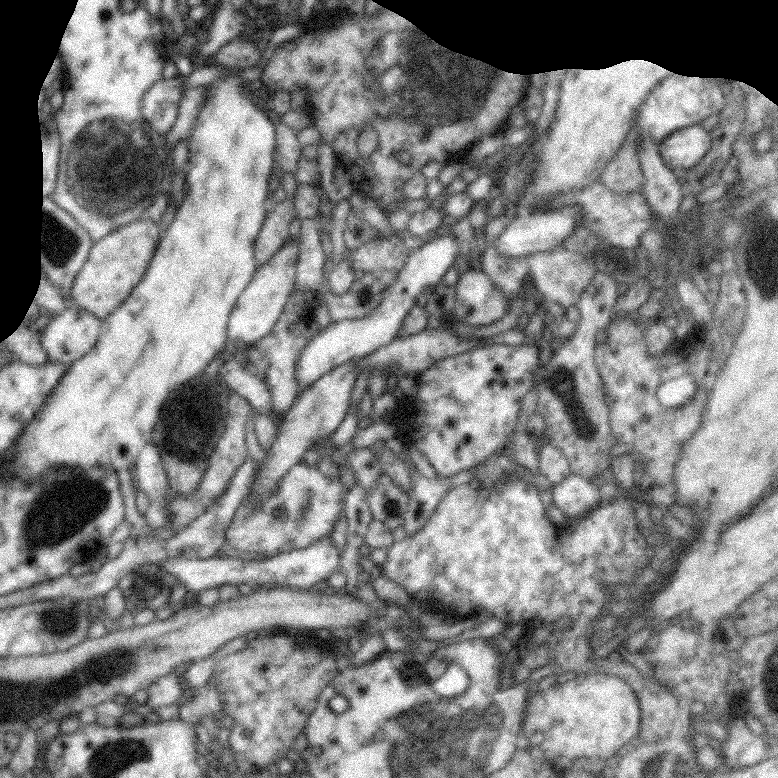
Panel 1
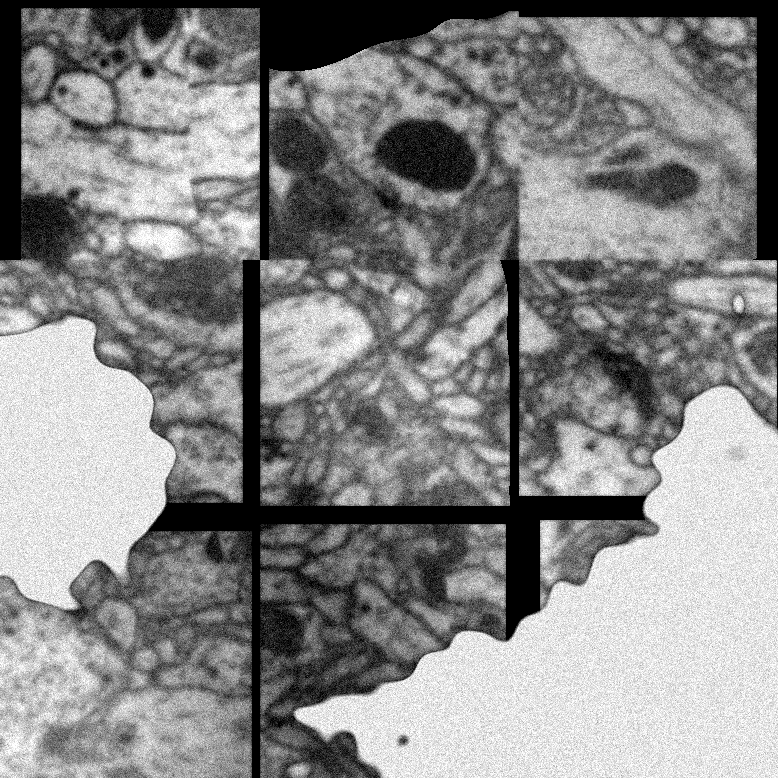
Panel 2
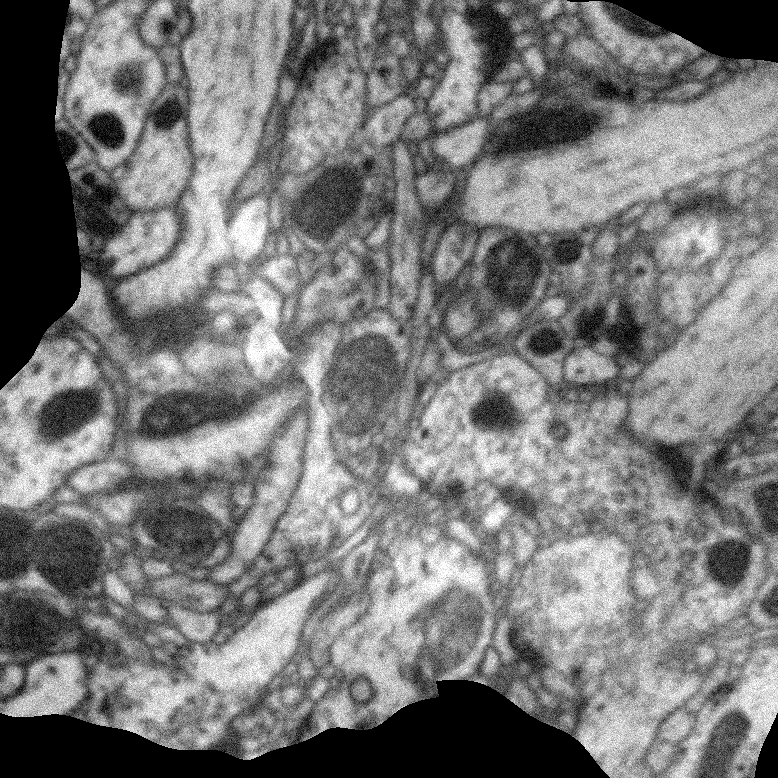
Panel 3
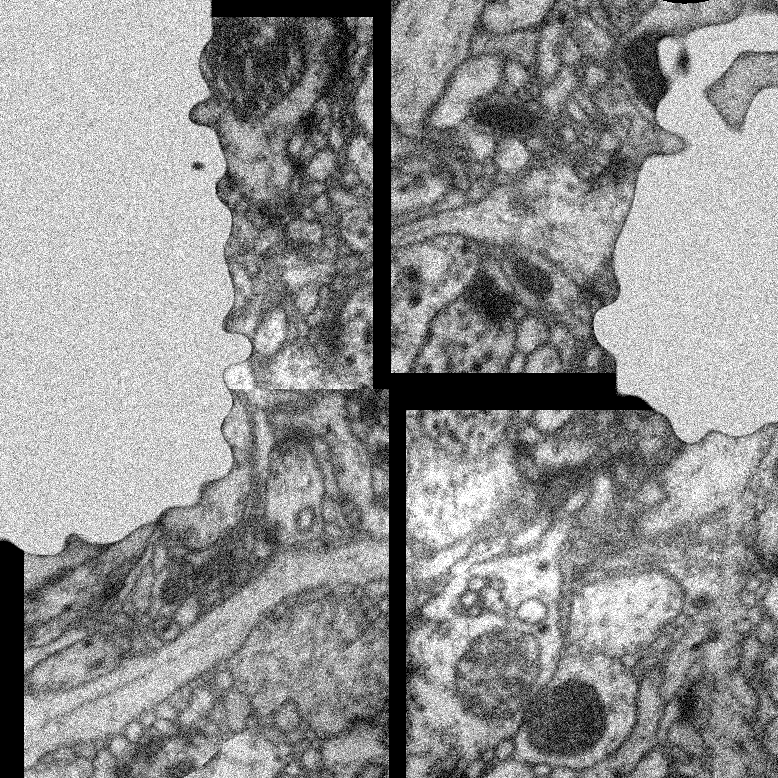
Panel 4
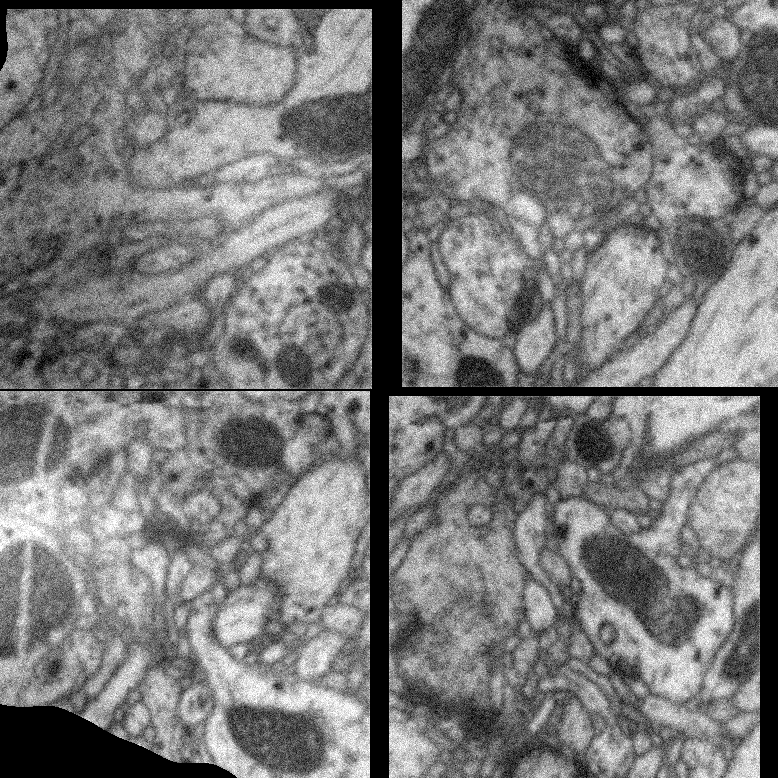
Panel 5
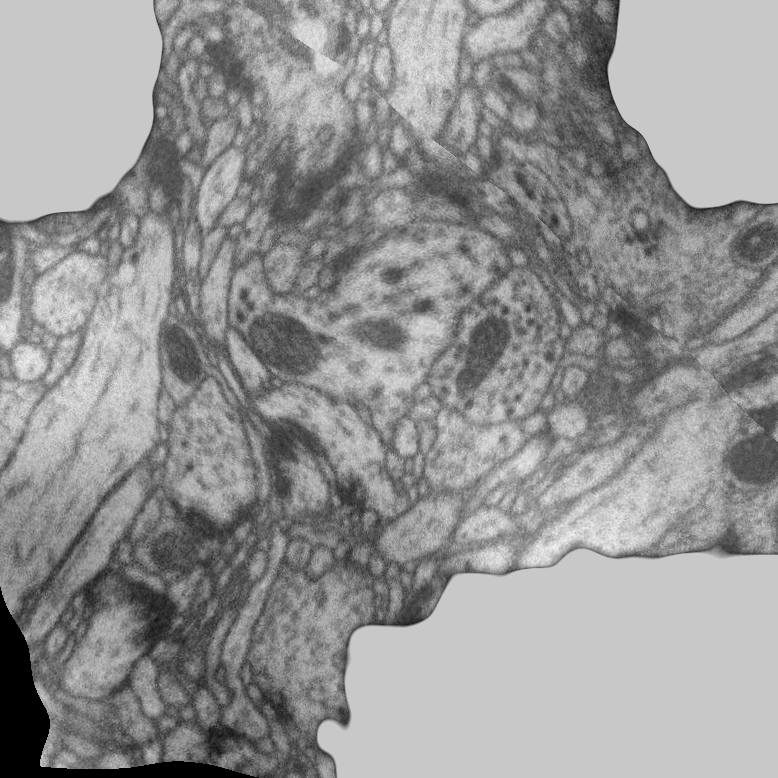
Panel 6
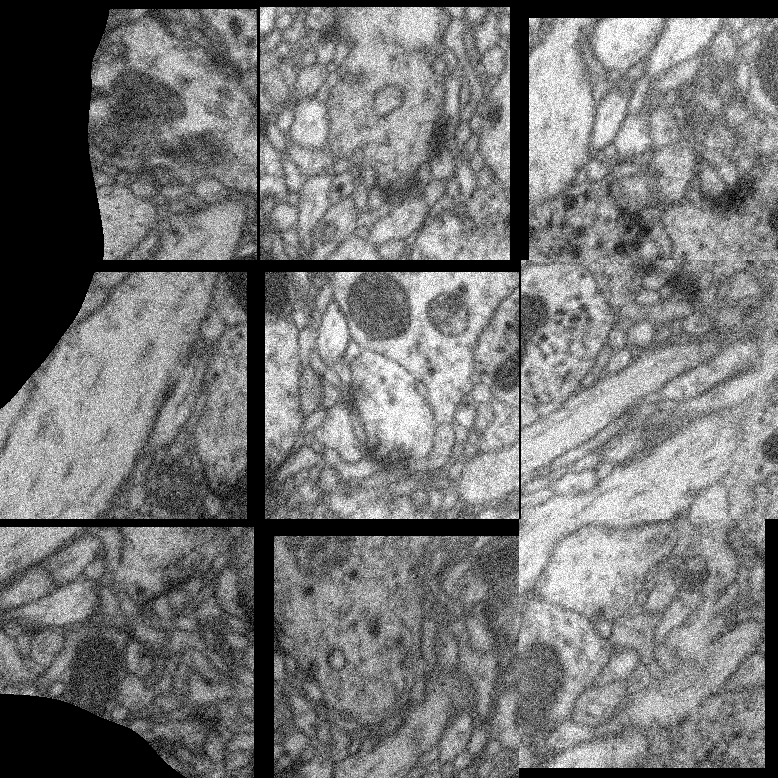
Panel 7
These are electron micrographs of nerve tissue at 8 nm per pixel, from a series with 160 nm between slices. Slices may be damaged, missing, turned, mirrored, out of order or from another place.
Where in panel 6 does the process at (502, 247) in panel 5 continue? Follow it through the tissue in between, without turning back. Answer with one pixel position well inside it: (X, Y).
(356, 453)

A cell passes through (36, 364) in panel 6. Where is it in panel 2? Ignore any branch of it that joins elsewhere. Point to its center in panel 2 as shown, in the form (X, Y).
(87, 99)

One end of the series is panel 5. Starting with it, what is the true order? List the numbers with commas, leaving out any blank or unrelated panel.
5, 7, 6, 4, 1, 2, 3

